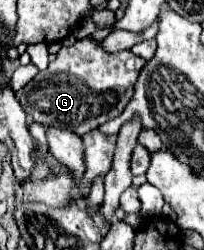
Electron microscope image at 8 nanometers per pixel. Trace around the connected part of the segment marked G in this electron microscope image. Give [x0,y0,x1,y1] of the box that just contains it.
[21,37,147,135]

